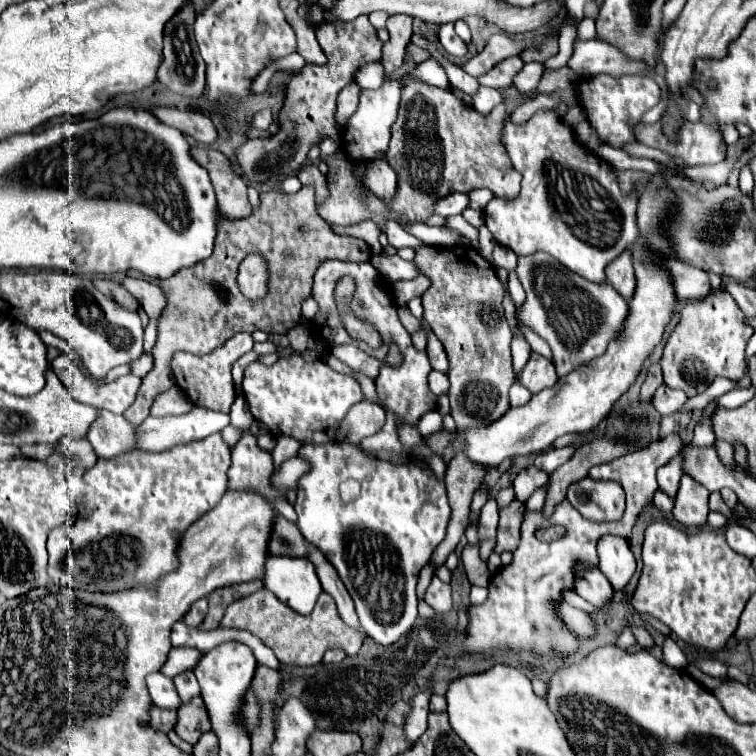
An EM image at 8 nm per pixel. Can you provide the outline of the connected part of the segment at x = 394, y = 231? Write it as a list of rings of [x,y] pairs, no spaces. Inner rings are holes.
[[[388,221],[388,223],[386,223],[386,233],[388,233],[388,243],[390,243],[394,249],[400,249],[400,247],[412,247],[412,249],[416,249],[416,247],[422,245],[420,239],[416,239],[416,237],[410,235],[408,231],[404,231],[404,229],[402,229],[398,223],[394,223],[394,221]]]

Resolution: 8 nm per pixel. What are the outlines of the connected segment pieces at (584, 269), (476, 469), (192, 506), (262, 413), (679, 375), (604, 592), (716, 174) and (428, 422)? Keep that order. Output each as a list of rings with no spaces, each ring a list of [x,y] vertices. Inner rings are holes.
[[[536,111],[528,123],[518,127],[508,121],[504,127],[504,145],[516,171],[522,173],[522,191],[516,199],[496,197],[486,205],[486,227],[496,241],[510,247],[516,255],[530,255],[542,249],[580,277],[592,283],[604,283],[606,265],[636,241],[636,193],[624,195],[618,185],[618,171],[582,147],[574,131],[554,111]]]
[[[464,453],[454,455],[454,459],[448,465],[446,471],[446,491],[448,491],[448,503],[452,509],[446,539],[436,547],[436,551],[430,557],[430,563],[434,569],[442,567],[446,557],[456,549],[460,543],[466,527],[468,527],[468,517],[470,517],[470,501],[474,491],[478,489],[480,481],[484,479],[488,467],[482,467],[474,461],[470,461]]]
[[[210,435],[206,439],[190,441],[186,445],[176,445],[168,451],[162,451],[162,453],[126,451],[126,453],[122,453],[118,457],[112,457],[112,459],[98,459],[98,463],[84,473],[84,495],[82,495],[82,503],[78,505],[78,517],[70,525],[60,525],[60,527],[52,529],[50,535],[48,535],[48,577],[50,577],[50,581],[56,583],[56,585],[66,585],[66,587],[72,587],[72,589],[96,591],[96,593],[122,591],[122,589],[128,589],[128,587],[134,587],[134,585],[140,585],[140,583],[152,587],[156,583],[156,579],[160,579],[162,575],[168,575],[176,569],[176,547],[178,547],[180,535],[184,535],[184,531],[196,519],[200,519],[206,511],[216,507],[216,503],[226,493],[228,467],[230,467],[230,449],[222,441],[220,435]]]
[[[286,357],[274,365],[250,363],[242,391],[256,421],[264,423],[270,433],[294,437],[302,445],[334,441],[346,413],[364,399],[354,377],[336,373],[324,361],[306,363],[302,357]]]
[[[714,291],[700,301],[692,301],[682,309],[682,319],[668,337],[662,355],[664,383],[680,389],[688,397],[704,393],[716,377],[740,381],[746,371],[744,349],[754,331],[744,323],[744,315],[726,291]]]
[[[600,569],[584,571],[584,575],[580,575],[580,579],[576,581],[576,593],[596,607],[608,607],[614,597],[612,585],[604,579]]]
[[[741,155],[733,160],[725,159],[724,161],[714,165],[703,165],[696,167],[687,167],[683,172],[695,181],[710,181],[715,184],[726,183],[731,168],[734,166]]]
[[[430,411],[426,413],[418,423],[418,431],[428,437],[428,435],[434,435],[442,429],[442,415],[438,411]]]

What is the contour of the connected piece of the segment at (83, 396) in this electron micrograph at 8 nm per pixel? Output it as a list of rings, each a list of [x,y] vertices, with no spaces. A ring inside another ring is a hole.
[[[60,355],[52,361],[52,371],[58,375],[58,379],[64,383],[68,393],[84,403],[92,405],[96,409],[106,409],[112,413],[124,413],[136,399],[136,393],[140,389],[142,379],[136,375],[126,375],[116,379],[110,385],[94,385],[90,379],[86,379],[80,369],[66,357]]]

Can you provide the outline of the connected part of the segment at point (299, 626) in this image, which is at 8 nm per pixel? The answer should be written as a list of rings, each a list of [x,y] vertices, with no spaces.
[[[262,589],[244,599],[238,599],[236,603],[230,603],[220,627],[246,629],[250,633],[256,633],[262,641],[280,641],[280,655],[288,655],[290,665],[300,667],[318,665],[328,647],[342,647],[348,655],[356,655],[366,639],[362,631],[348,627],[340,619],[336,603],[328,593],[322,593],[314,611],[308,617],[302,617],[284,603],[280,603],[268,589]]]

